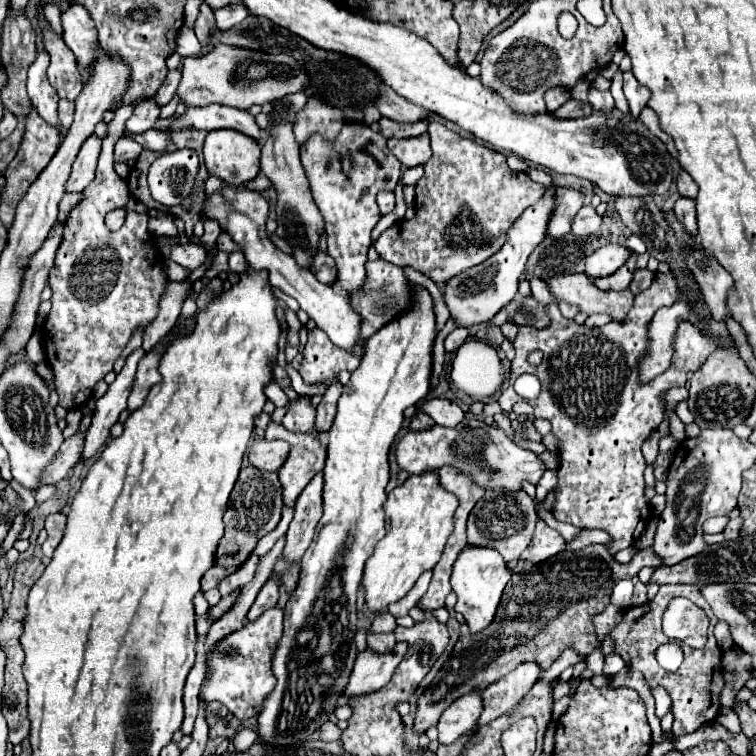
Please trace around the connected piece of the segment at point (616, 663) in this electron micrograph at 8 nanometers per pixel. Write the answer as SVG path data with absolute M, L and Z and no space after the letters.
M611 652L607 658L605 658L605 674L609 674L609 676L615 676L617 672L621 672L625 668L625 662L621 660L621 656L619 654L615 654L615 652Z

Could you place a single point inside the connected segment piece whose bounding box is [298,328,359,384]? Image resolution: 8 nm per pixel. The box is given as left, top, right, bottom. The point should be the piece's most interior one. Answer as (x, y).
(322, 361)

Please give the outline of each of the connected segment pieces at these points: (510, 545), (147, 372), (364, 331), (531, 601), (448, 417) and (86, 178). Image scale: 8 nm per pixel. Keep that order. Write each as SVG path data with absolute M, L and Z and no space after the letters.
M487 490L485 496L475 504L475 508L469 514L467 542L473 546L497 548L503 554L505 562L519 560L523 550L531 544L535 520L537 520L535 502L523 490L521 492Z
M163 344L163 348L157 350L157 352L147 352L147 354L143 356L143 360L139 362L137 378L135 378L131 396L129 396L129 406L127 406L129 412L137 410L137 408L143 404L149 388L151 388L153 384L161 382L161 374L159 374L159 370L157 370L157 364L159 364L159 358L161 358L165 346L167 346L167 344Z
M375 260L375 262L367 262L367 282L363 292L359 290L355 296L351 296L351 306L363 316L361 322L361 338L369 338L371 334L375 334L383 324L387 324L389 320L397 318L407 306L409 306L409 294L407 294L407 278L403 274L403 270L387 260Z
M591 544L581 550L567 546L563 552L555 554L555 558L513 574L491 626L479 634L471 634L465 624L461 626L461 636L449 660L417 702L415 730L423 734L427 728L437 724L443 710L459 696L473 688L483 690L491 682L515 670L521 662L535 662L541 670L547 670L547 666L551 666L551 662L555 662L555 658L559 658L567 648L573 648L581 656L591 654L599 648L593 618L607 608L613 586L609 584L609 568L613 580L623 580L635 578L643 566L659 566L659 558L655 558L651 546L647 550L639 550L629 564L619 564L609 554L607 546Z
M431 398L421 406L421 410L427 412L441 426L457 426L465 416L457 402L445 398Z
M91 134L87 142L83 142L73 162L73 170L67 182L67 192L81 192L95 178L95 166L97 166L99 152L101 152L101 138L97 134Z

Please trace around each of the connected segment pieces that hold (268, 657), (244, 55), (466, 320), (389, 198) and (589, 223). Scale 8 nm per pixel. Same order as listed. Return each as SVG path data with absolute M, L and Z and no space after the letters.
M271 608L255 622L245 622L235 634L227 634L207 652L207 676L201 686L205 700L219 700L239 720L251 720L263 708L265 698L275 688L275 674L271 668L273 654L283 634L283 610Z
M215 46L201 58L183 60L183 80L177 88L181 100L187 106L207 106L207 104L225 104L233 108L247 110L253 104L269 104L277 98L299 92L307 84L307 74L297 64L295 58L283 54L263 54L259 50L233 48L233 46Z
M557 184L547 186L543 198L535 206L529 206L511 226L507 232L507 242L501 246L499 252L495 252L487 262L473 266L471 270L465 270L457 274L455 278L447 280L447 288L443 292L443 298L451 310L451 318L457 322L457 326L471 326L479 322L491 320L503 306L507 306L515 294L517 294L517 282L525 270L525 262L529 254L535 250L535 246L545 238L547 234L547 222L551 220L551 214L555 210L555 198L557 198Z
M385 190L379 192L377 206L379 206L381 214L389 214L393 210L393 206L395 206L395 194L393 192L385 192Z
M585 204L585 206L577 212L577 216L575 216L573 226L571 226L571 232L573 232L575 236L591 236L591 234L595 234L595 232L599 230L601 220L603 220L603 218L595 212L595 208L593 208L591 204Z

